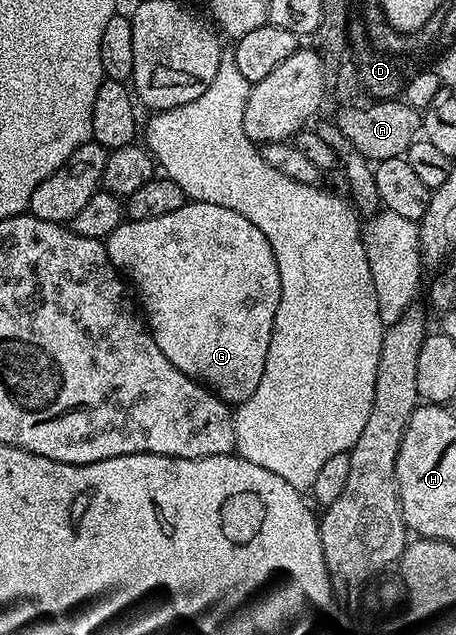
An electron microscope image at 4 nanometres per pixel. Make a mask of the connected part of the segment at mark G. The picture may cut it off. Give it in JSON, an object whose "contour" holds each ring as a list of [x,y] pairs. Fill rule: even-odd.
{"contour":[[[186,201],[182,209],[174,209],[174,213],[166,213],[166,217],[120,223],[118,229],[103,240],[103,245],[121,276],[136,286],[135,294],[146,326],[152,332],[154,345],[166,353],[166,361],[197,383],[203,383],[225,403],[246,402],[250,393],[258,389],[258,381],[262,381],[274,313],[278,313],[280,304],[278,265],[270,241],[266,241],[266,233],[262,233],[258,225],[250,225],[242,213],[234,213],[234,209]]]}

